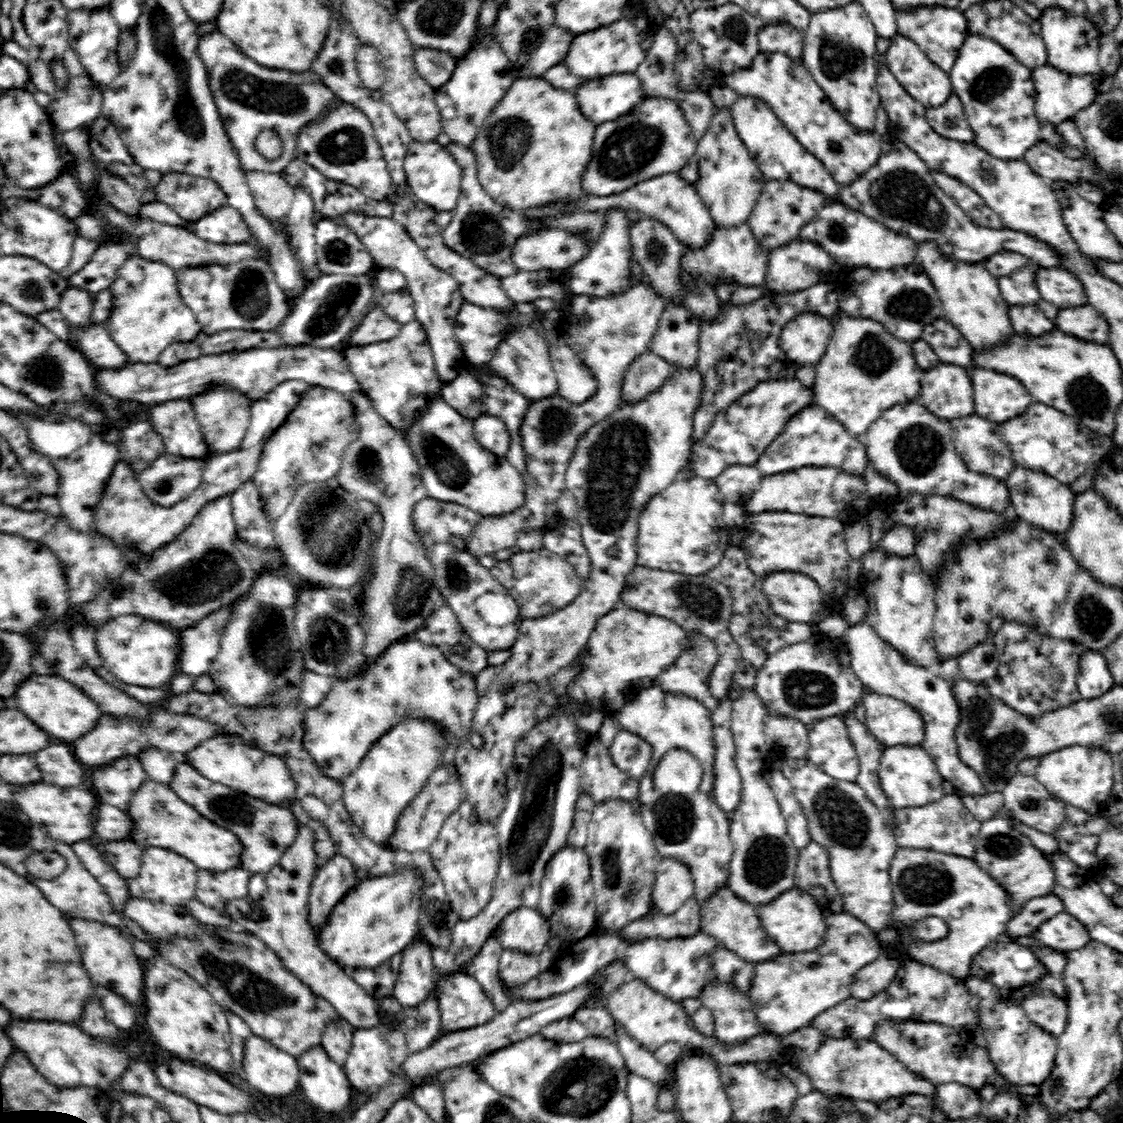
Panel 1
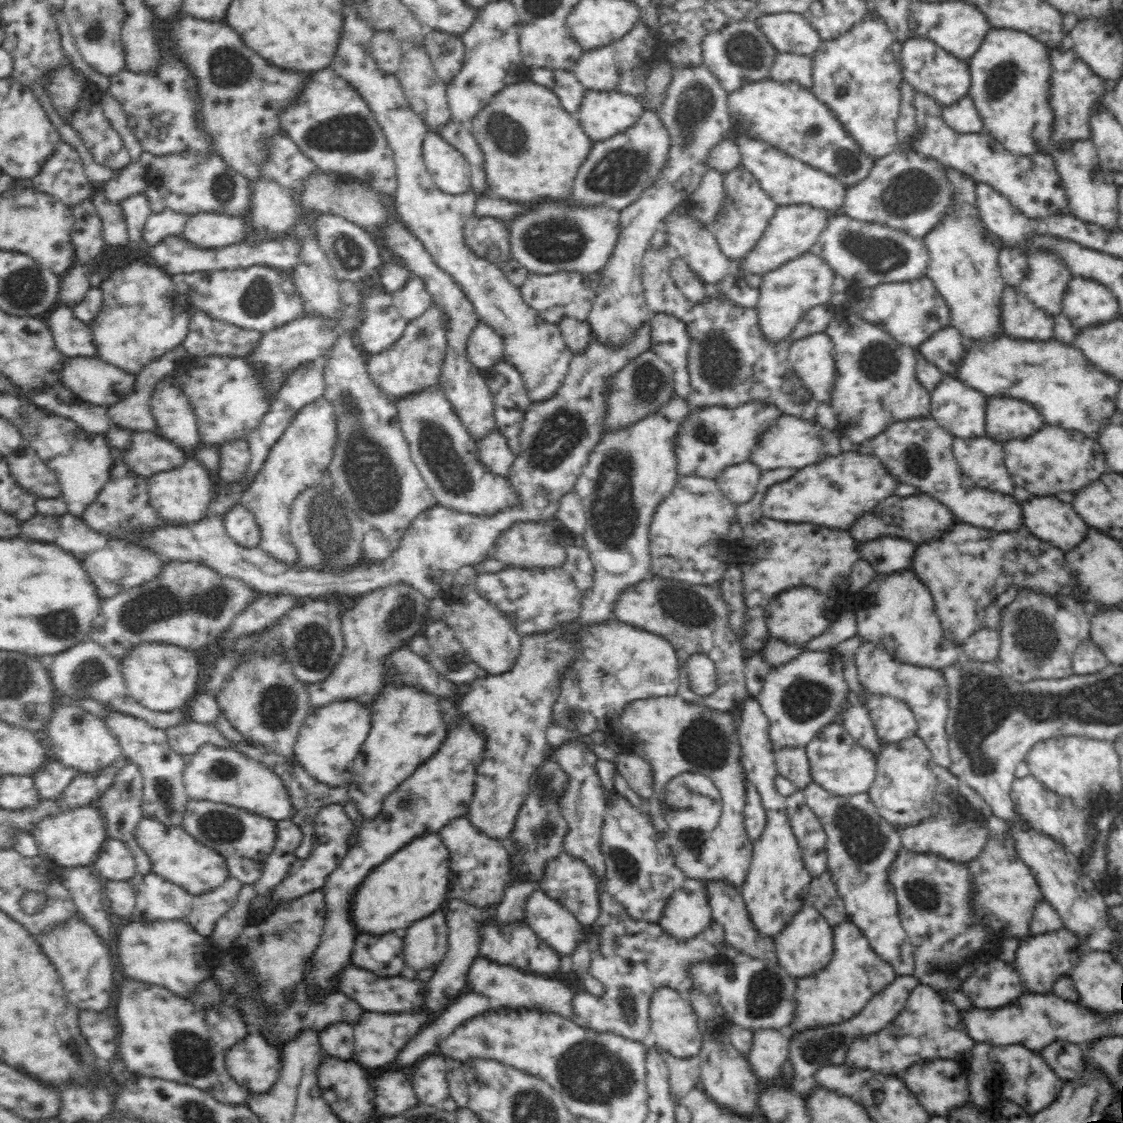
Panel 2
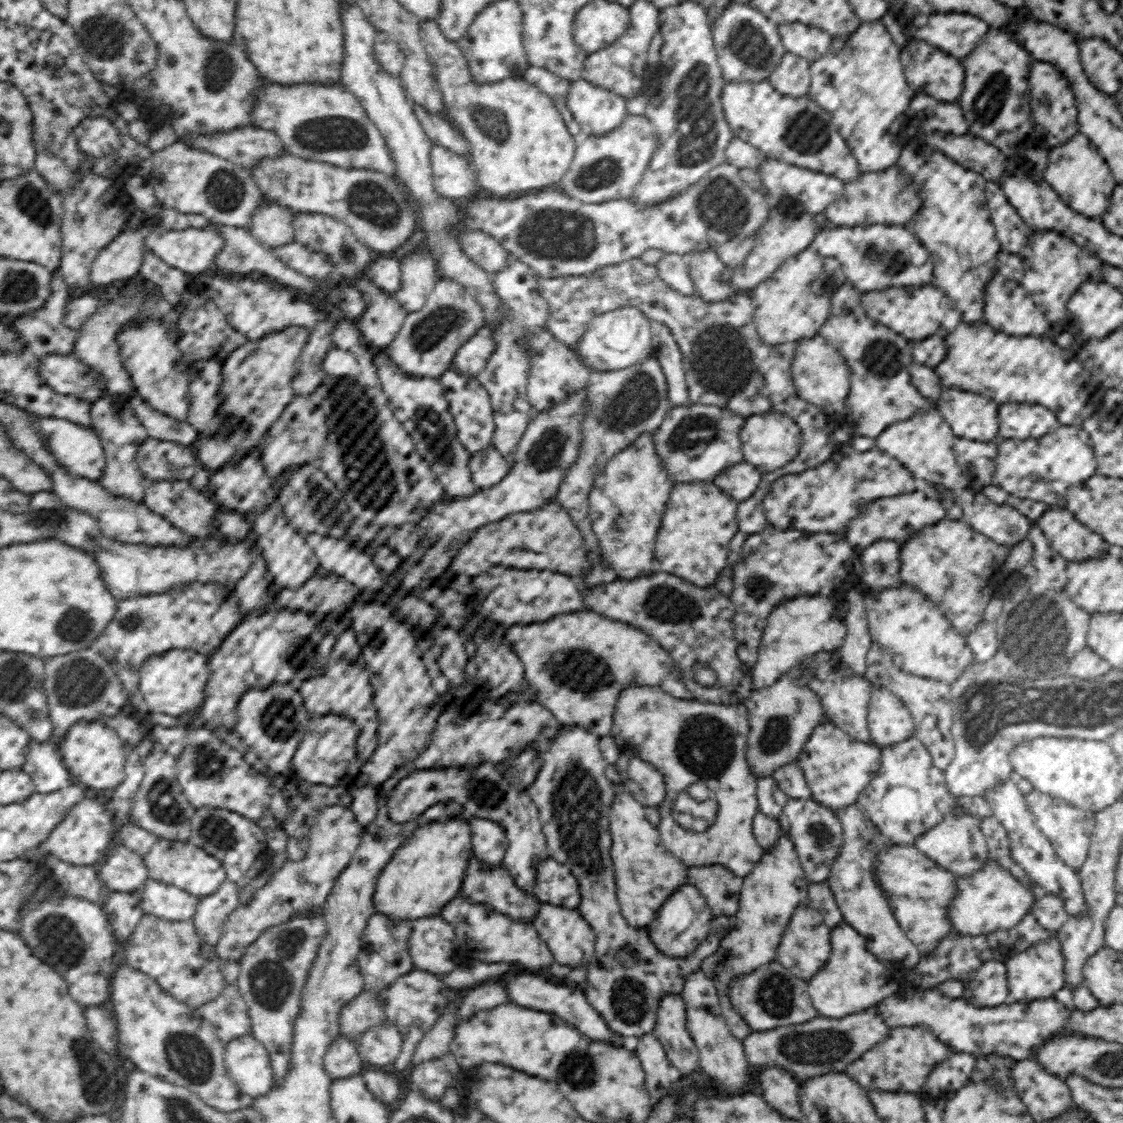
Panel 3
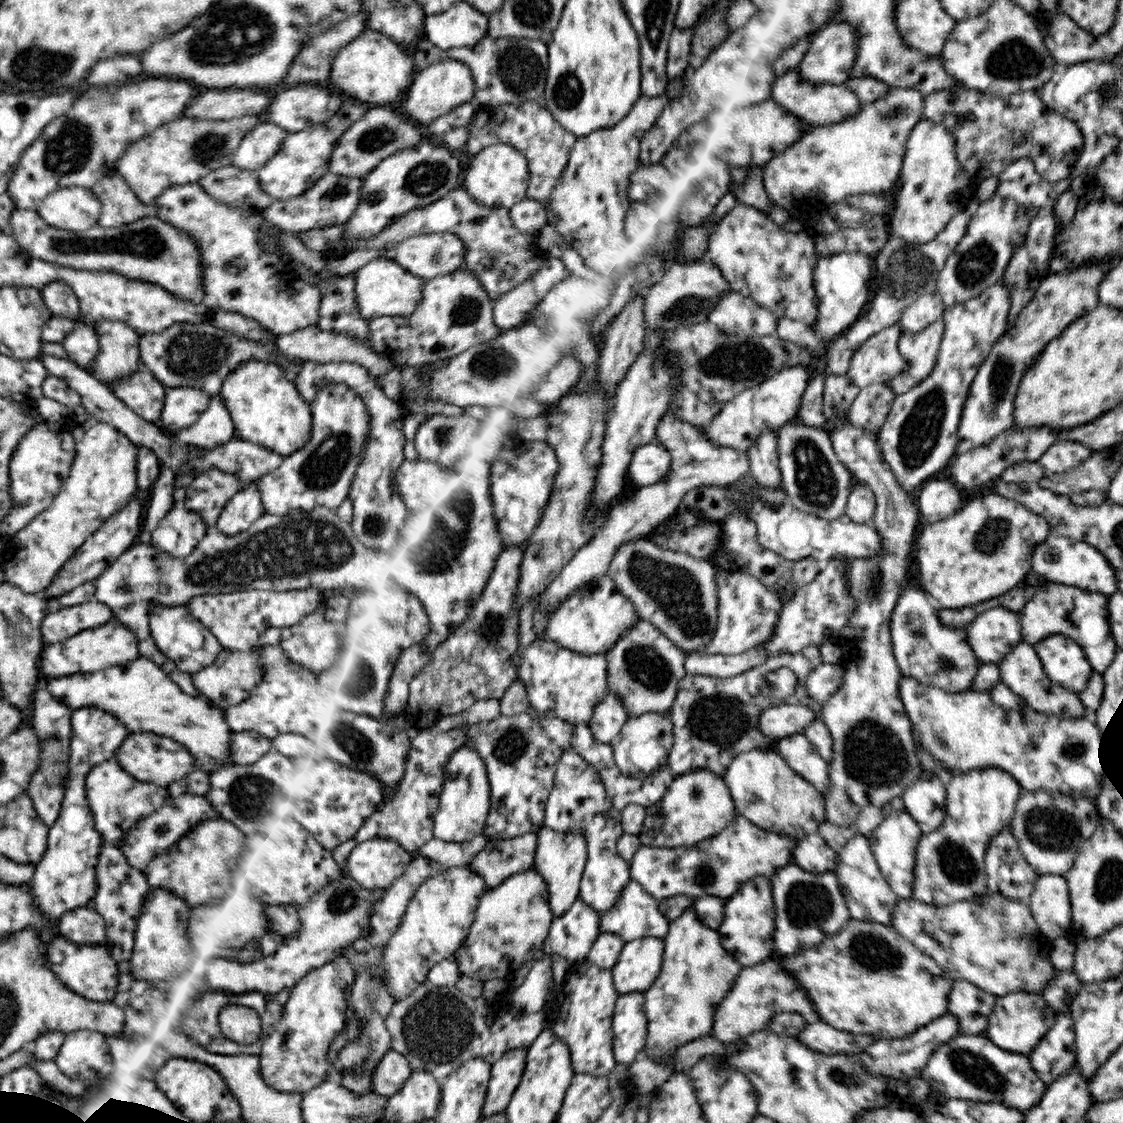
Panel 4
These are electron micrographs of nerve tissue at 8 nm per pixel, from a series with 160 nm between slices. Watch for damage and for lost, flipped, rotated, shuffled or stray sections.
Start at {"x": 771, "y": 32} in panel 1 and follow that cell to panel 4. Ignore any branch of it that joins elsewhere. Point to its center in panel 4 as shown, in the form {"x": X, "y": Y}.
{"x": 1006, "y": 871}

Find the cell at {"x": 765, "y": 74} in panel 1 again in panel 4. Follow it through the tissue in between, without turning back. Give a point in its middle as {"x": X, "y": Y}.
{"x": 953, "y": 865}

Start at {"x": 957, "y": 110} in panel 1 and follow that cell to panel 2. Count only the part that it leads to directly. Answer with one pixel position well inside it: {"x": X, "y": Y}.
{"x": 963, "y": 117}

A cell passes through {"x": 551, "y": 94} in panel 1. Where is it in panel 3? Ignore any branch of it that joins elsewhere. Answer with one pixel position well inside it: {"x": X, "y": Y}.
{"x": 517, "y": 142}

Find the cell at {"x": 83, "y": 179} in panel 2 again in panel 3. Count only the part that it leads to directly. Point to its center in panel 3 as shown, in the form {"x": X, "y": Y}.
{"x": 39, "y": 53}

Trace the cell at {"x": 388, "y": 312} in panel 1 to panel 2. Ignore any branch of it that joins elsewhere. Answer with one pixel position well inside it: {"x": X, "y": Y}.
{"x": 412, "y": 301}

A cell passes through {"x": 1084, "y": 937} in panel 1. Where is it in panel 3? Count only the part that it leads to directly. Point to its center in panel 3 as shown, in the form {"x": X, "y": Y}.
{"x": 1037, "y": 974}

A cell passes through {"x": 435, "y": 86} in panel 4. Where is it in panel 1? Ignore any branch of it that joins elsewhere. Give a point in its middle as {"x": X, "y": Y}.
{"x": 62, "y": 709}

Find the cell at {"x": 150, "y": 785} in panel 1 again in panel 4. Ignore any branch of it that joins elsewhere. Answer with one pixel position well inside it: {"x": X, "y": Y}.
{"x": 296, "y": 168}

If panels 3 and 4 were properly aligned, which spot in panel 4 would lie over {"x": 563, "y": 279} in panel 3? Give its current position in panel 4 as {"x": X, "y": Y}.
{"x": 826, "y": 581}

